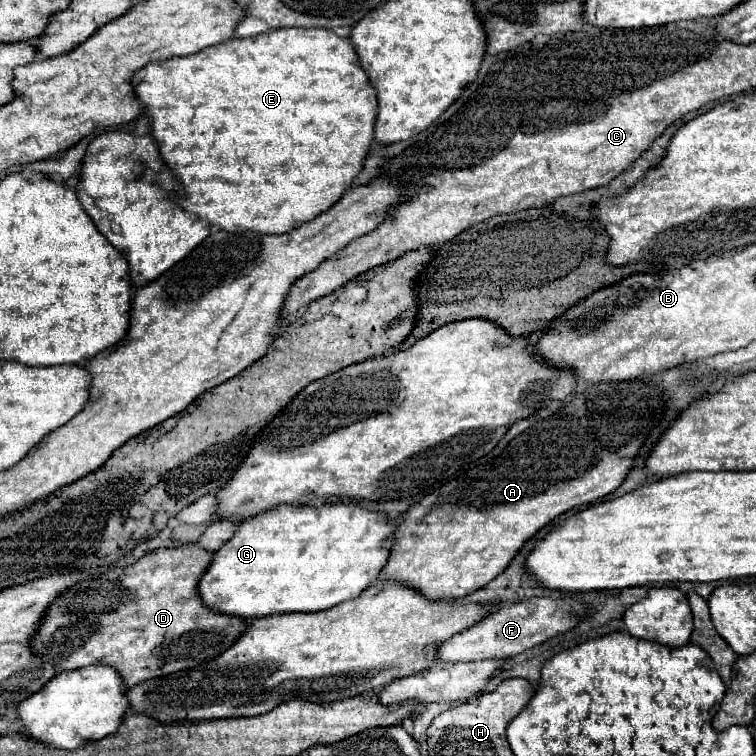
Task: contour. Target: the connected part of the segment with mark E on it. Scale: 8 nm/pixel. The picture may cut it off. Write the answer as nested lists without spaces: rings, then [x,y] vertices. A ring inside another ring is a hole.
[[[277,28],[253,38],[231,38],[227,42],[207,46],[189,56],[177,56],[163,62],[151,62],[133,76],[133,90],[143,102],[145,112],[151,116],[151,134],[157,140],[159,152],[175,176],[185,184],[185,198],[179,198],[179,206],[199,216],[209,226],[221,230],[255,230],[263,234],[283,234],[305,222],[311,222],[321,212],[329,210],[351,182],[363,170],[363,162],[373,144],[377,94],[369,82],[369,76],[359,64],[357,52],[349,38],[337,36],[327,28]]]

